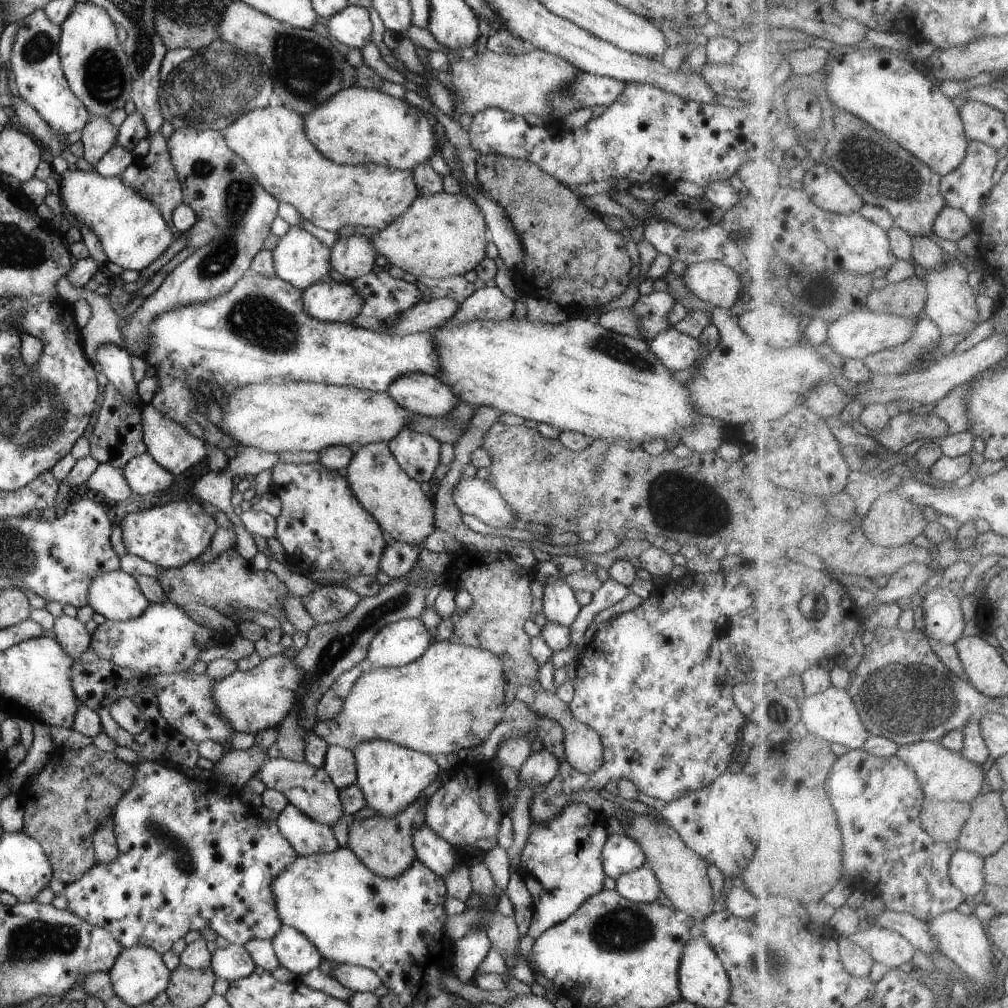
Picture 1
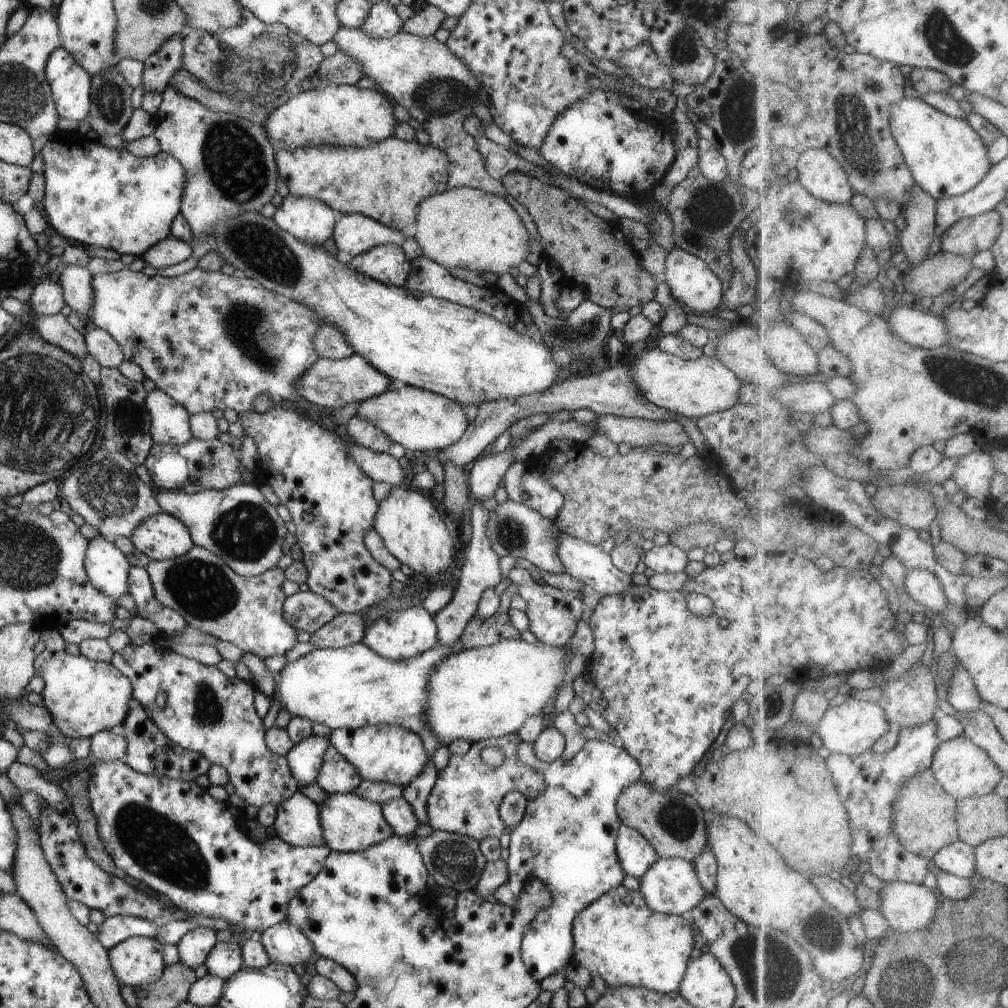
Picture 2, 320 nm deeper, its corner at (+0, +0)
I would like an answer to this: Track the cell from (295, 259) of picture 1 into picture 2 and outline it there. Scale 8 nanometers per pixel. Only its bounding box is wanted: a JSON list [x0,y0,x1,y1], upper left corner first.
[272,193,340,245]

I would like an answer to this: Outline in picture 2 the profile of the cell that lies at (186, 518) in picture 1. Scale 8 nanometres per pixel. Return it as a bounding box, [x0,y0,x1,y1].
[129,510,194,561]

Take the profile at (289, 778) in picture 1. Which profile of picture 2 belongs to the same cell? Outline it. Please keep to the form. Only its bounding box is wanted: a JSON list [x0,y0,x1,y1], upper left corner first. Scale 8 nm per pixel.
[286,734,330,787]

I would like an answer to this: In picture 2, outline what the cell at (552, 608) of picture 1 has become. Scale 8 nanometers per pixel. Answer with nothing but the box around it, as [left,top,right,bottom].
[485,499,565,574]

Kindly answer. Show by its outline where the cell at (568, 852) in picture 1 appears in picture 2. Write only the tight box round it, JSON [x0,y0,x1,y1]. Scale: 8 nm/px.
[493,739,642,982]

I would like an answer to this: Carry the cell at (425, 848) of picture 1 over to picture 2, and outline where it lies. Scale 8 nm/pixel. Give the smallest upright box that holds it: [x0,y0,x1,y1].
[382,796,421,837]

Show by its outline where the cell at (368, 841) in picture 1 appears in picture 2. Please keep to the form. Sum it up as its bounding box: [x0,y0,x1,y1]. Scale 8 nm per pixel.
[317,793,394,852]

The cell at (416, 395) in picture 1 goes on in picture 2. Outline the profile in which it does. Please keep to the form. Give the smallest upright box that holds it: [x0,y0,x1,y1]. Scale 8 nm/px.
[295,354,392,408]

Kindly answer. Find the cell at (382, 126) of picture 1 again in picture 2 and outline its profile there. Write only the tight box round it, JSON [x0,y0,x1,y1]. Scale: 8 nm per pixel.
[262,84,398,150]

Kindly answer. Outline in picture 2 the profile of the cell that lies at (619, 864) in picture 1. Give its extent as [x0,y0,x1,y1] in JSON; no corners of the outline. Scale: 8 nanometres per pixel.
[615,824,660,878]

